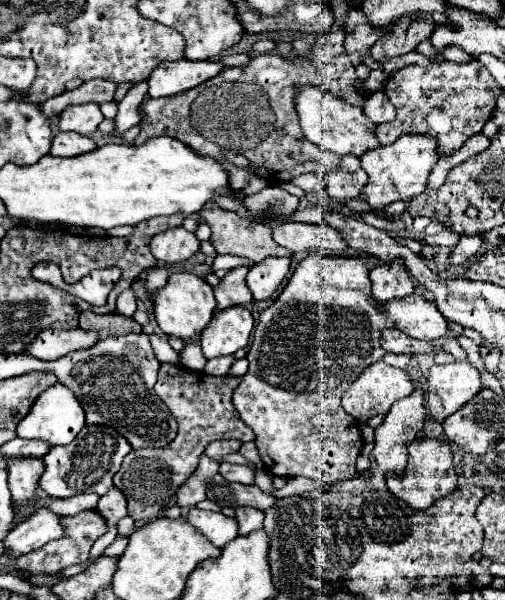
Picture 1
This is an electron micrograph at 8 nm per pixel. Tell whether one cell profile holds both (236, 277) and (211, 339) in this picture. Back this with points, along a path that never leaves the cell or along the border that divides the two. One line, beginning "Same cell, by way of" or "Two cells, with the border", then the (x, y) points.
Two cells, with the border (216, 310), (228, 309), (229, 307), (234, 306), (249, 307)

